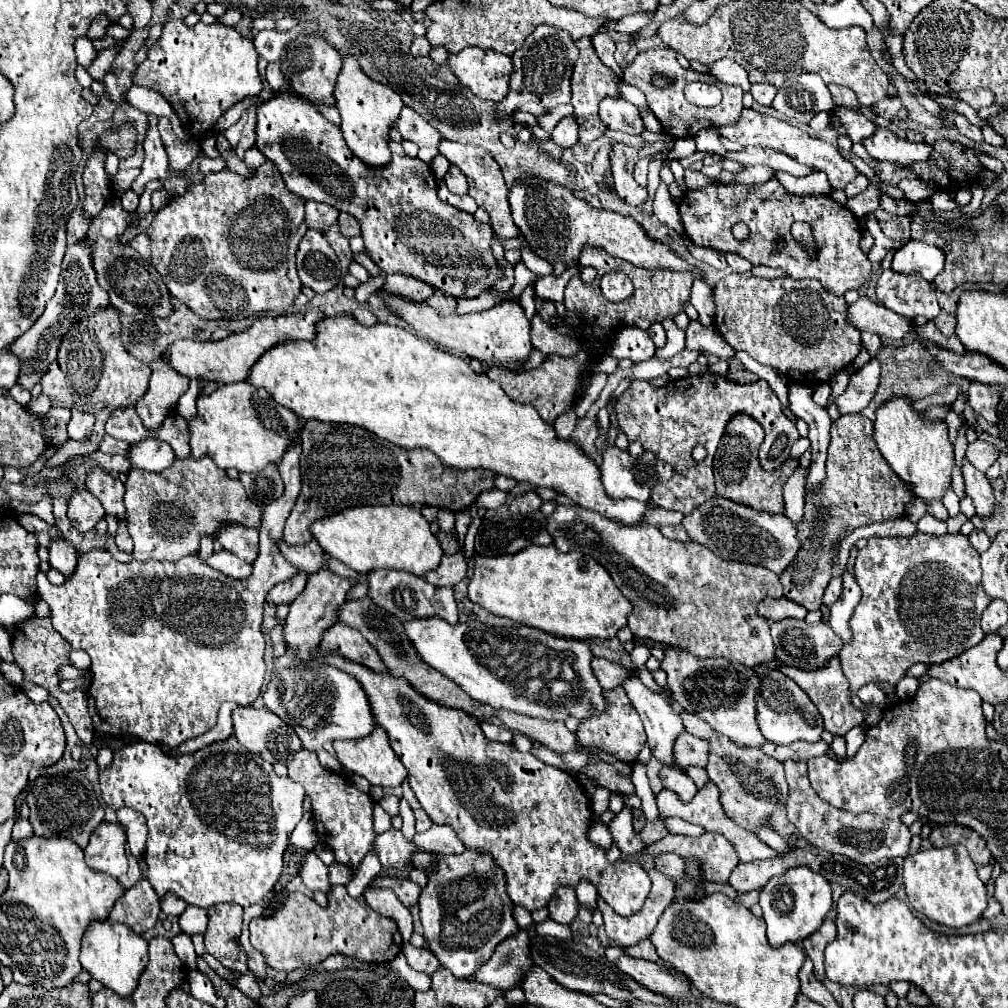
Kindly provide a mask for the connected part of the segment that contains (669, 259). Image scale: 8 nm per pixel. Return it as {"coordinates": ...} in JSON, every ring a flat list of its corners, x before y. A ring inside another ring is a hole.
{"coordinates":[[537,175,519,177,511,185,509,203,515,225,523,231,523,237,537,251,537,255,555,267,553,275,561,275,565,269,575,265,579,259,579,251,583,251,587,243,591,243,593,247,603,247,609,255,625,259,639,267,691,271,691,267,665,243,649,239,637,221,607,209,595,209,589,203,577,199,573,191,561,183,541,179]]}

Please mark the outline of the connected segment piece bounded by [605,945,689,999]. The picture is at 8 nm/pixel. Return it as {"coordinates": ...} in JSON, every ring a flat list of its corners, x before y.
{"coordinates":[[609,945,605,949,605,957,607,961,611,961,617,969,621,969,623,973,631,975,637,983,641,983,643,987,661,993,665,997,671,999,681,999,687,995,689,985,687,979,683,975,679,975,677,971,665,969,655,961,647,961,647,959,637,959,637,957,629,957,621,947,617,945]]}

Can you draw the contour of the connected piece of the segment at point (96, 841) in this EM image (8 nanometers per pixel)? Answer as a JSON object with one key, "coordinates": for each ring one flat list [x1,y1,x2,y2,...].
{"coordinates":[[103,821,89,839,85,849,85,861,95,871,105,871,113,877,121,877,127,871,127,857,125,857,125,843,127,831,119,823]]}

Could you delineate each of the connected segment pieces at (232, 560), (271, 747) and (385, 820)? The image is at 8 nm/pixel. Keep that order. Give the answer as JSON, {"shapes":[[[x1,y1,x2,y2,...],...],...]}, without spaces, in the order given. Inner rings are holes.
{"shapes":[[[225,549,215,551,213,555,205,557,203,561,207,561,209,567,233,579,247,579,251,575,251,565,243,563,243,559,239,559,237,555,231,555,231,551,225,551]],[[253,707,235,709,233,711,233,731,243,747,247,747,251,753,259,755,261,759,267,759,271,765,275,765,275,763,287,765,291,755,301,751,301,739,297,737,297,733,267,709,253,709]],[[374,803,373,831,375,831,375,835,381,835,381,833,385,833,389,829,391,829,391,817,378,803]]]}

